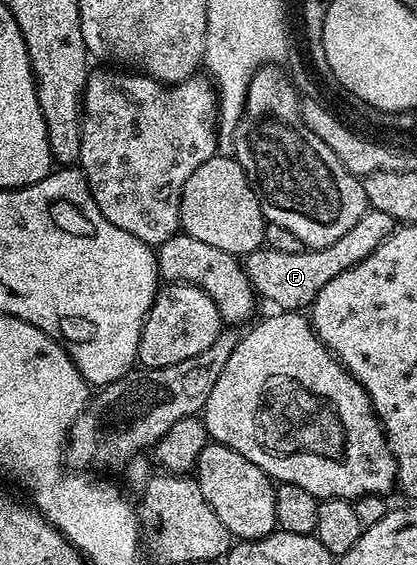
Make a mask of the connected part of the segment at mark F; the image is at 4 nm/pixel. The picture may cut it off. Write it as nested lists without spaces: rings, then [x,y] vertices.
[[[366,208],[365,214],[351,227],[351,231],[339,235],[331,247],[322,249],[302,248],[299,253],[287,253],[285,251],[275,251],[268,247],[262,247],[255,252],[248,254],[244,258],[243,268],[249,277],[249,285],[253,288],[254,294],[271,304],[277,305],[281,311],[301,311],[312,306],[314,299],[319,295],[319,291],[335,275],[350,269],[355,263],[367,259],[385,242],[386,237],[394,232],[395,222],[391,215],[383,215],[383,211]]]

